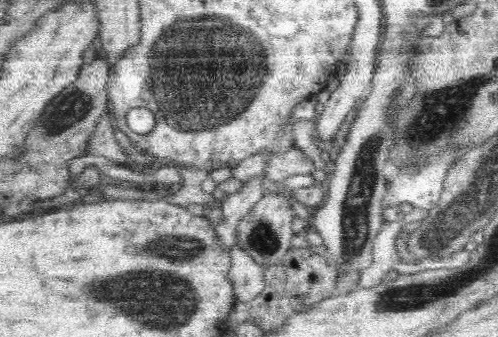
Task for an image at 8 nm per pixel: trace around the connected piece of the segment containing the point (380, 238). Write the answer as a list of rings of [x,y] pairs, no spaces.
[[[402,220],[383,221],[373,239],[372,263],[367,269],[360,268],[357,271],[357,285],[370,287],[386,280],[386,273],[390,269],[396,269],[399,275],[413,274],[416,269],[414,261],[408,265],[397,255],[394,240],[402,232]]]

